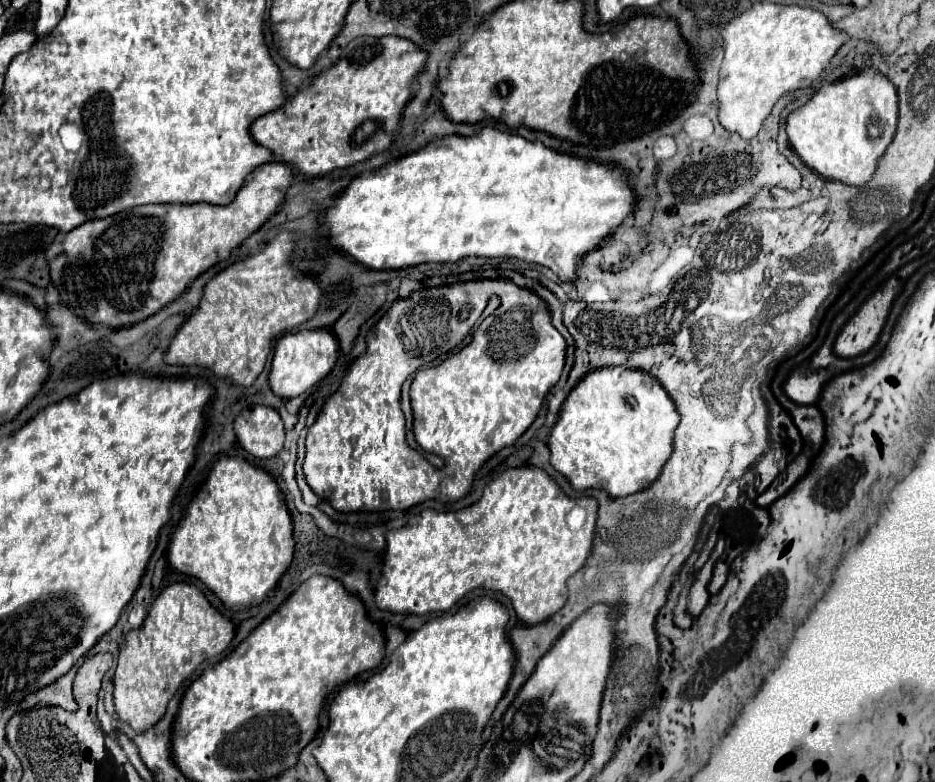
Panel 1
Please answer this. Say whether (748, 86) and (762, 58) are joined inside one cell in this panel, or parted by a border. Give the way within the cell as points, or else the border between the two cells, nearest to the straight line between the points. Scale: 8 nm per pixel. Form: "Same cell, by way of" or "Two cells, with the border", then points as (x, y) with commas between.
Same cell, by way of (754, 73)

